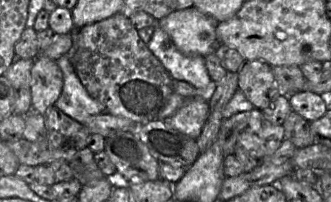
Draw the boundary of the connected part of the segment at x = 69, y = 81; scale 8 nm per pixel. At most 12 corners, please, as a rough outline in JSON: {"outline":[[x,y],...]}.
{"outline":[[69,56],[56,62],[63,87],[54,106],[81,124],[104,113]]}

